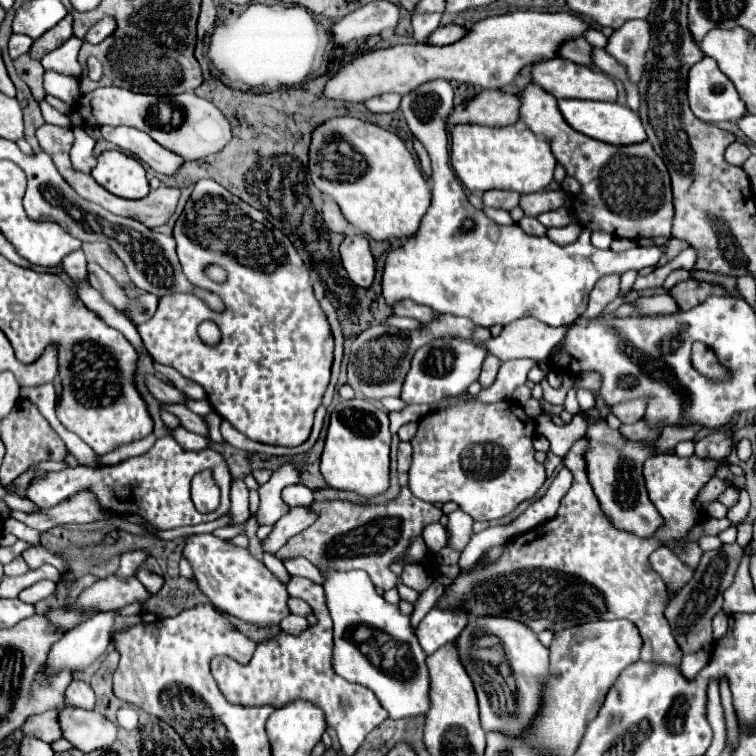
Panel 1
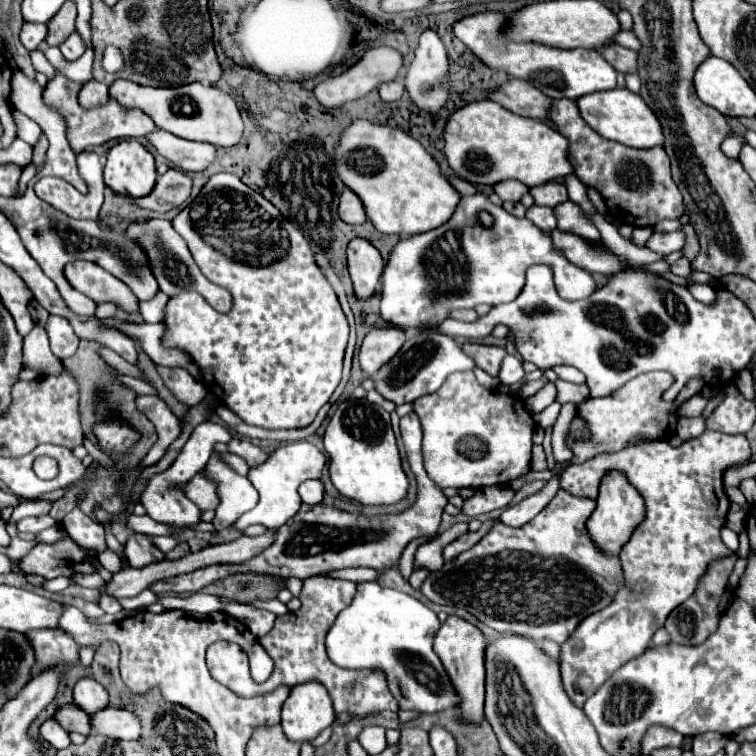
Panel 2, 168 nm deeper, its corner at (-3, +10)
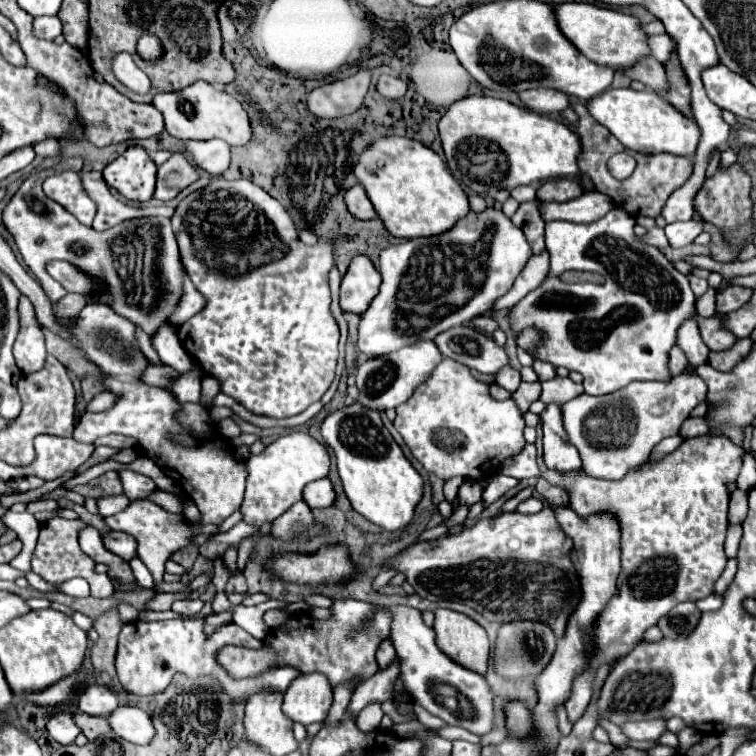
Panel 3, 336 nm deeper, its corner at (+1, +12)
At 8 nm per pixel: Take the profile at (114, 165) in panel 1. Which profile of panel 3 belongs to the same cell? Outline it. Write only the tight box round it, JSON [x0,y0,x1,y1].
[103,146,157,202]

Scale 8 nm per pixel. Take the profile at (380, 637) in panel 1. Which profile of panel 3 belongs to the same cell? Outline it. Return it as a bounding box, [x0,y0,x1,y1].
[389,606,493,736]

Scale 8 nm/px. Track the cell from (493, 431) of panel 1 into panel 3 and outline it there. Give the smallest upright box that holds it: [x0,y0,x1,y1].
[393,358,525,480]

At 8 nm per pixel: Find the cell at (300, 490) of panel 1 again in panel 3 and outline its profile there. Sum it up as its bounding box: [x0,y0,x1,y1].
[303,478,335,508]

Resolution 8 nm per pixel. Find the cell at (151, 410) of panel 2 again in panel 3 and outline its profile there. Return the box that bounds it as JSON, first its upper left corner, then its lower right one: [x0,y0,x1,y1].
[86,392,117,412]

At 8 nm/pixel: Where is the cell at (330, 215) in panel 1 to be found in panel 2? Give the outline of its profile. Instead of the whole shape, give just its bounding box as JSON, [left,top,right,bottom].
[339,188,367,224]

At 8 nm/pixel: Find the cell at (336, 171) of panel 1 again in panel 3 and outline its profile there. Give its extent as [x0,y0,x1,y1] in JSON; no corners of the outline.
[355,136,469,238]

